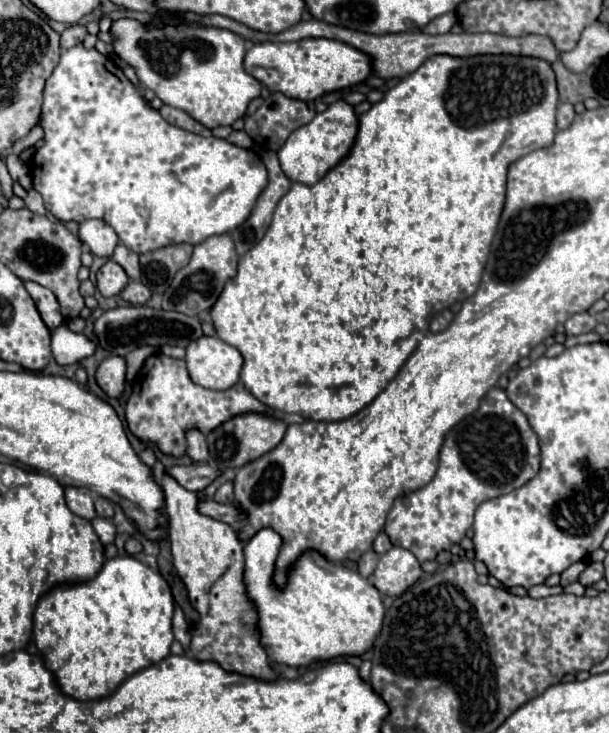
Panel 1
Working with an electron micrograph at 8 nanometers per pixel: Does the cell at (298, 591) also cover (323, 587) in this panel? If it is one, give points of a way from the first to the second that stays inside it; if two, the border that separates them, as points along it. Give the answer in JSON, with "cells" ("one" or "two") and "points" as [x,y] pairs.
{"cells":"one","points":[[306,599],[315,592],[324,594]]}

